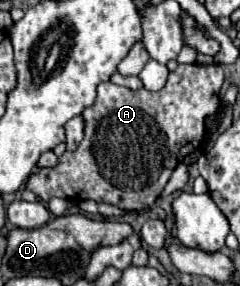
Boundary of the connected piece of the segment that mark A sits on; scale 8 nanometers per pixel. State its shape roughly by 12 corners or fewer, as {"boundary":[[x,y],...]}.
{"boundary":[[179,64],[157,92],[113,82],[85,138],[27,188],[155,204],[219,110],[223,68]]}

